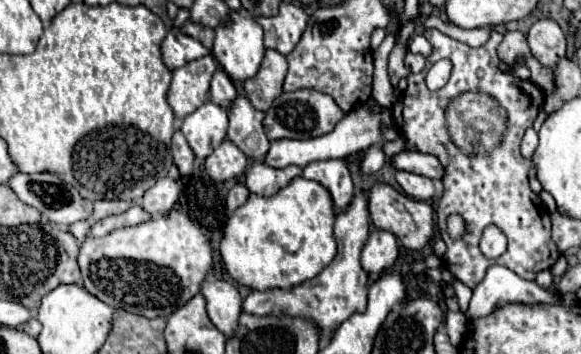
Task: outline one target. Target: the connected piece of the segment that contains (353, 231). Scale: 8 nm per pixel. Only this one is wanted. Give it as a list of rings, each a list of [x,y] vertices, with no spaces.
[[[355,193],[351,203],[337,213],[335,219],[335,239],[337,239],[337,255],[335,259],[313,279],[293,287],[289,291],[283,289],[269,289],[269,291],[251,291],[243,303],[243,311],[253,315],[293,315],[315,321],[319,327],[321,337],[329,337],[335,327],[339,327],[349,315],[357,311],[365,311],[367,303],[367,289],[369,289],[369,275],[363,271],[359,263],[361,249],[369,237],[369,209],[367,209],[367,195]]]

